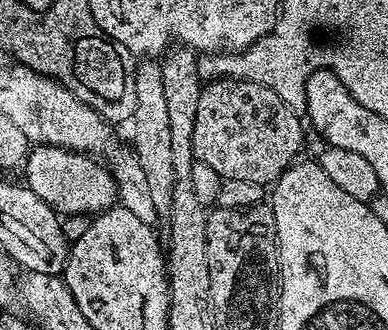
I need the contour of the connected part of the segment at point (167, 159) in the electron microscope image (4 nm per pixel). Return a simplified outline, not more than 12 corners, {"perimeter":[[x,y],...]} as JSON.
{"perimeter":[[157,60],[135,64],[132,148],[159,218],[170,216],[172,134]]}

